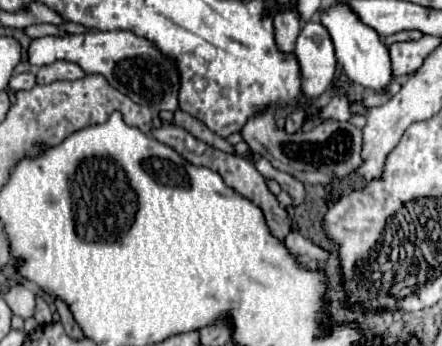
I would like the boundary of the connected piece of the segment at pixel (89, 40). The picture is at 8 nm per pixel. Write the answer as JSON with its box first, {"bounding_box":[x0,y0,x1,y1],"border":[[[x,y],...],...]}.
{"bounding_box":[27,30,179,110],"border":[[[127,30],[113,32],[85,32],[85,34],[65,34],[65,36],[43,36],[31,40],[27,48],[27,60],[31,66],[47,66],[55,60],[69,60],[79,64],[85,74],[103,74],[107,82],[129,96],[133,102],[155,108],[155,110],[177,110],[177,90],[179,72],[171,60],[167,60],[149,40],[135,36]]]}

